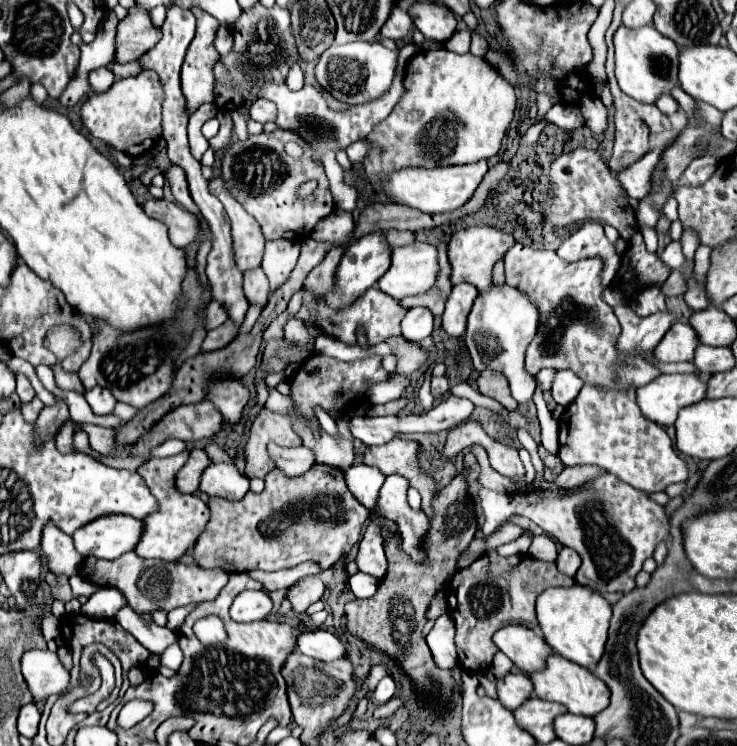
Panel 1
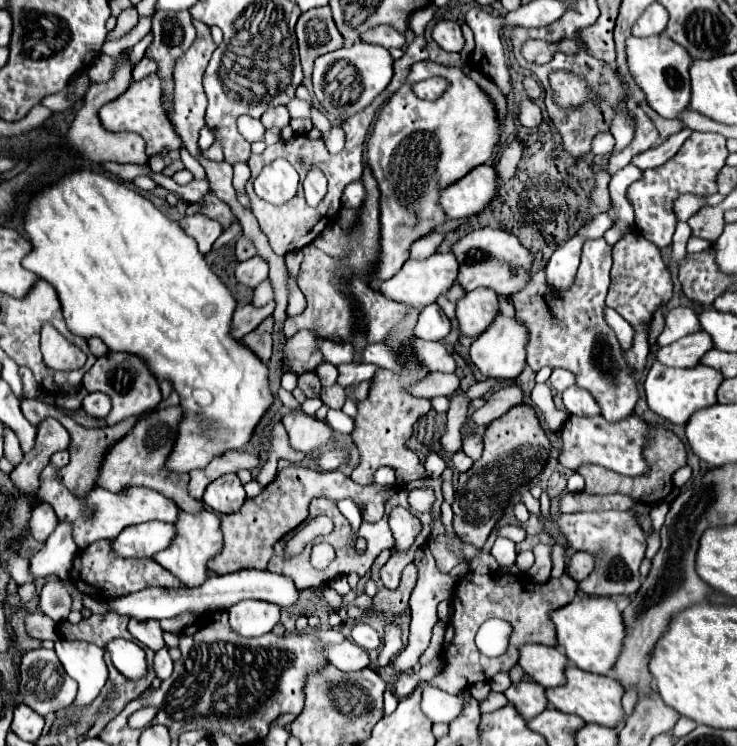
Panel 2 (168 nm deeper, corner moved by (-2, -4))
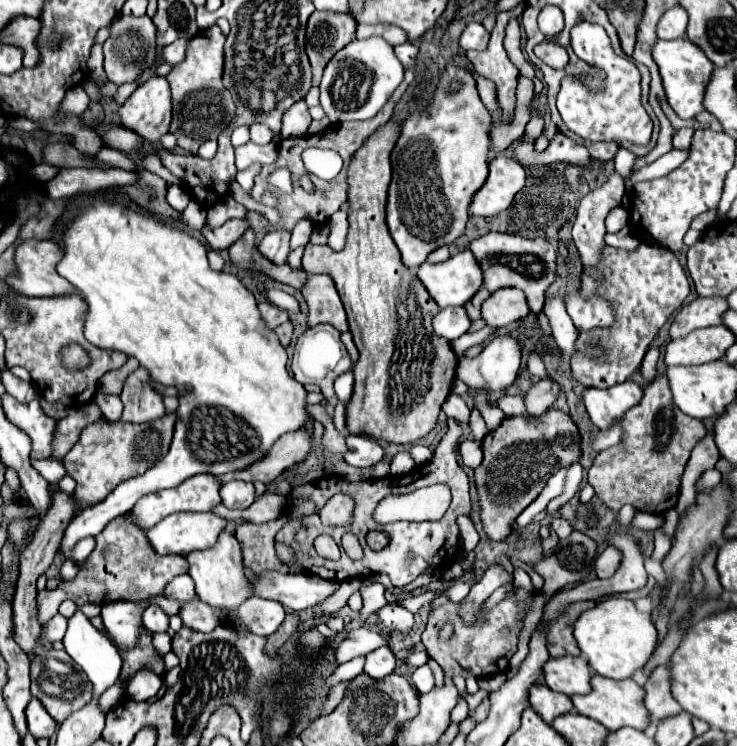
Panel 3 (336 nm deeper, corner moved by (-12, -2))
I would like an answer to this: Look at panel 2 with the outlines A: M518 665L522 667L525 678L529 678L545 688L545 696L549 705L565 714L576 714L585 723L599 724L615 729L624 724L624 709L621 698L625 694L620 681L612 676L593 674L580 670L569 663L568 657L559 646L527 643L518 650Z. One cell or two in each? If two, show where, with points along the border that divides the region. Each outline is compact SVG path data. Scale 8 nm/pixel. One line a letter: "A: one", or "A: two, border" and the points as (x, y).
A: two, border (568, 662), (563, 672), (564, 682), (545, 689)

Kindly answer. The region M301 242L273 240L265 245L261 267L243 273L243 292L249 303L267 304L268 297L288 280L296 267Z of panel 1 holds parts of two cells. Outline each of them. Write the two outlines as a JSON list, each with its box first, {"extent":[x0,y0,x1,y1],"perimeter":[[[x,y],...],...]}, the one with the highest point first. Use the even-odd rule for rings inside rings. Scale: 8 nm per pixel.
[{"extent":[261,239,301,294],"perimeter":[[[283,239],[267,242],[261,268],[269,277],[270,294],[286,283],[296,267],[300,250],[301,242]]]},{"extent":[243,267,269,304],"perimeter":[[[261,267],[248,269],[243,273],[243,292],[249,303],[267,304],[269,293],[269,277]]]}]

